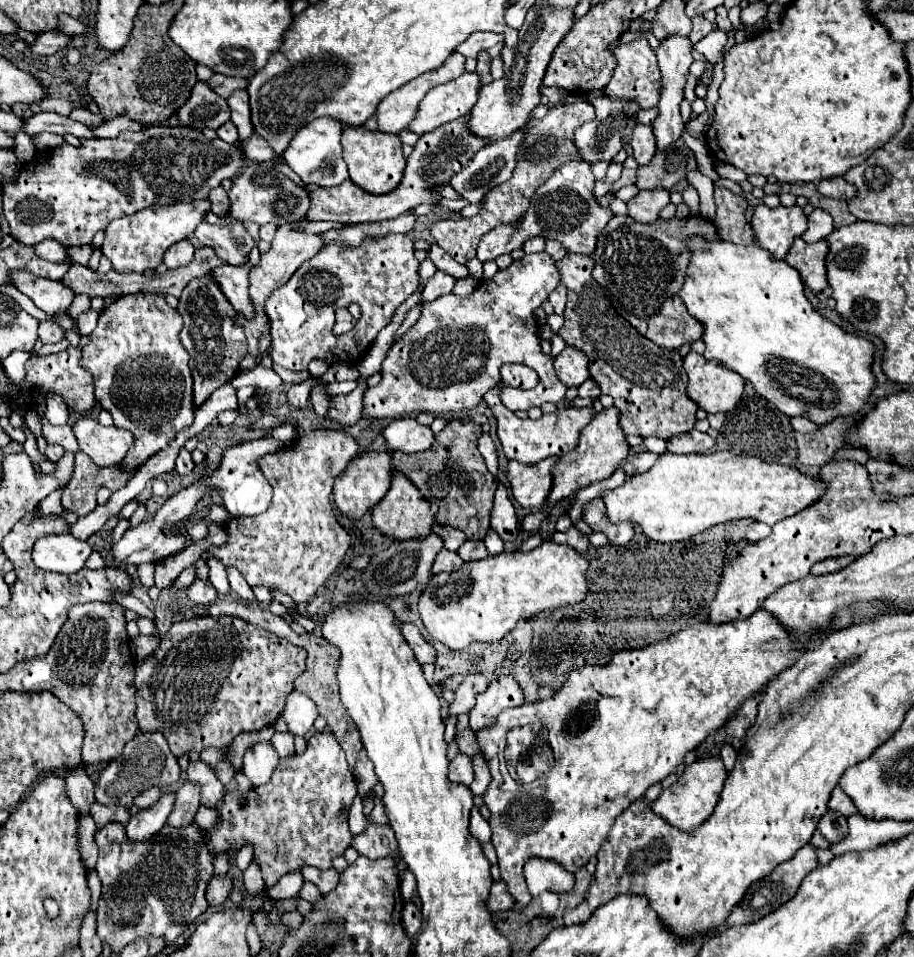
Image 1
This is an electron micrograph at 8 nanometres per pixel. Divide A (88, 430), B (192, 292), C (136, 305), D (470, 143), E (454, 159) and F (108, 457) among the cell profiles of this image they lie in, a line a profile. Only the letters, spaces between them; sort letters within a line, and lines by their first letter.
A F
B
C
D E

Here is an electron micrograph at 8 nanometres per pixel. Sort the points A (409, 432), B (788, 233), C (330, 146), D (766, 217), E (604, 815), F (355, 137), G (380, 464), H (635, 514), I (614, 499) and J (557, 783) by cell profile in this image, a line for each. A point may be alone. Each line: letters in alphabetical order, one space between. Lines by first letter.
A
B D
C
E J
F
G
H I

